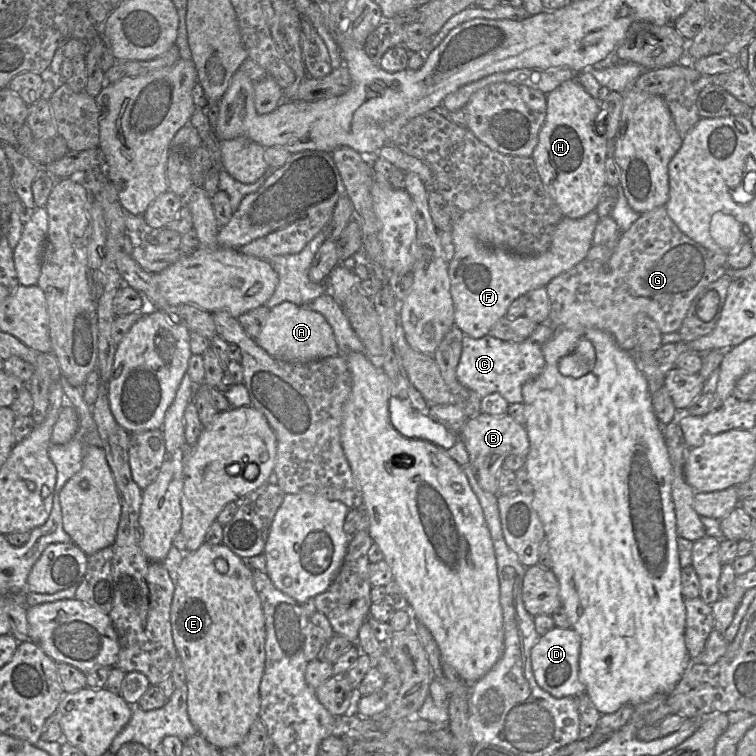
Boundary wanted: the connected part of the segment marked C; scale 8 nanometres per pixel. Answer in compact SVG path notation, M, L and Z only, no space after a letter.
M544 321L537 324L530 337L520 343L503 341L490 335L479 339L465 335L456 370L457 380L464 387L476 392L480 399L498 393L509 404L522 403L523 385L537 377L545 367L542 345L559 329L562 328L556 328L550 322Z

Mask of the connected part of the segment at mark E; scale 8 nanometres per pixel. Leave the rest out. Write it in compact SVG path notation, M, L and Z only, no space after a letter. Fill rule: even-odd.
M204 542L196 551L185 552L183 560L178 569L178 580L175 584L171 609L170 622L174 645L177 650L178 658L181 659L185 674L186 685L188 688L187 710L191 723L207 742L218 749L231 746L238 746L246 737L253 722L259 717L260 712L260 683L265 668L265 617L261 605L261 600L256 592L253 581L253 569L249 567L246 560L243 560L223 543L212 545ZM224 559L228 569L225 573L220 573L217 569L217 561Z

